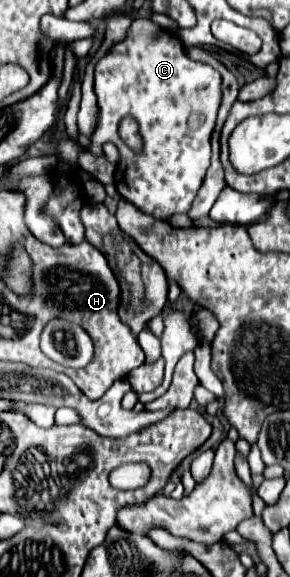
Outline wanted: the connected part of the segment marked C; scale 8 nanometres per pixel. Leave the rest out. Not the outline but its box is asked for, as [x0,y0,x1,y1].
[89,18,221,220]

